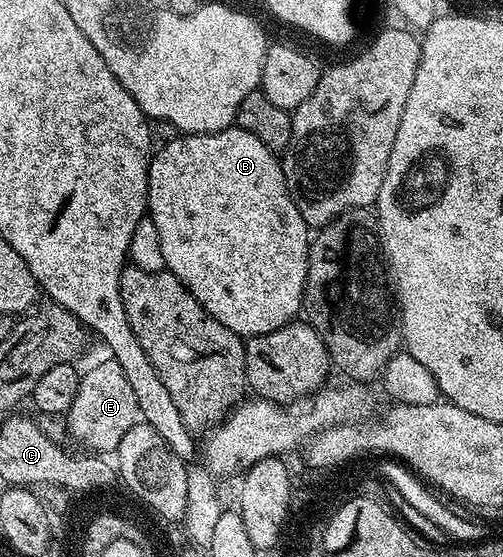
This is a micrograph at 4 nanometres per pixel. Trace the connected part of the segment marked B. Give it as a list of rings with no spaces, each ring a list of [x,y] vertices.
[[[232,127],[216,133],[176,135],[170,141],[162,142],[154,150],[151,166],[147,168],[147,211],[151,222],[157,226],[157,232],[161,234],[161,251],[165,255],[166,272],[173,274],[190,291],[193,299],[201,303],[203,310],[213,319],[217,319],[217,323],[229,327],[229,331],[241,338],[250,339],[269,331],[277,331],[277,327],[287,325],[300,316],[304,308],[307,279],[309,226],[305,219],[301,219],[301,211],[297,211],[297,203],[291,197],[280,158],[269,147],[265,147],[265,143],[257,139],[257,135],[249,135],[249,131]]]

